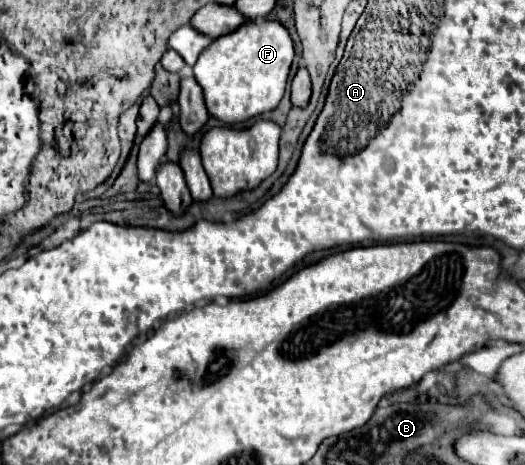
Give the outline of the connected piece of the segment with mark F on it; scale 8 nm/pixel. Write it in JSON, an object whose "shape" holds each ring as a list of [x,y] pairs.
{"shape":[[[264,18],[260,24],[250,20],[234,32],[212,40],[194,66],[194,76],[204,90],[208,112],[222,122],[236,124],[276,108],[286,90],[292,58],[292,36],[278,20]]]}

